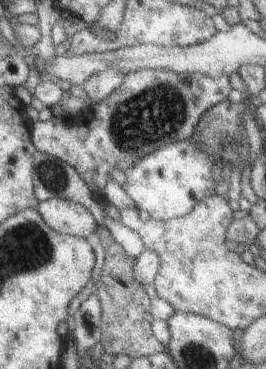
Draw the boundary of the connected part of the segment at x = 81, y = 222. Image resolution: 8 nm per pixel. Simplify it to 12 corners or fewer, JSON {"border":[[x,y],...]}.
{"border":[[46,199],[35,209],[52,230],[89,239],[98,225],[74,201]]}

